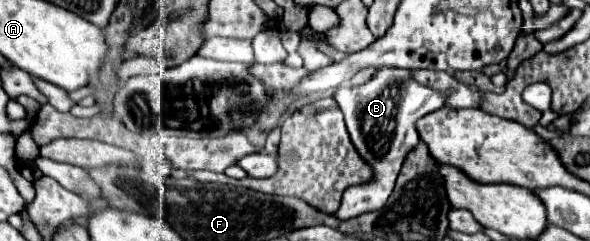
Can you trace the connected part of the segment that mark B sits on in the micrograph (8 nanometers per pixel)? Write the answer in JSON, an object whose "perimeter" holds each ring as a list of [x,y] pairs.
{"perimeter":[[[380,69],[376,75],[360,87],[340,87],[334,95],[338,101],[350,139],[362,159],[372,167],[372,179],[368,183],[352,185],[344,191],[340,207],[336,211],[338,219],[350,219],[366,211],[382,209],[392,193],[396,177],[400,173],[404,155],[418,143],[416,121],[444,105],[444,95],[416,83],[410,69]]]}

